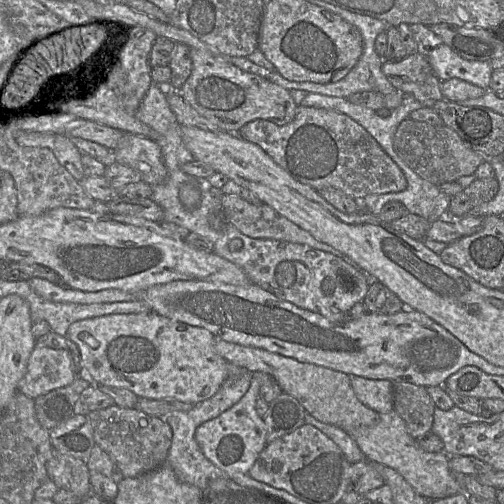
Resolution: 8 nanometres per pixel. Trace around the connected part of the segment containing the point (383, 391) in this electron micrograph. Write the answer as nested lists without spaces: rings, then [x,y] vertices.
[[[350,376],[351,387],[357,399],[378,414],[386,414],[394,409],[392,381]]]

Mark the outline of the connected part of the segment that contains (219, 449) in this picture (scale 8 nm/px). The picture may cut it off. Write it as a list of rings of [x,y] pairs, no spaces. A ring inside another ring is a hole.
[[[264,372],[252,373],[252,382],[242,399],[218,417],[197,427],[195,439],[204,456],[227,474],[248,473],[259,454],[267,445],[264,419],[256,411],[261,385],[272,378]]]

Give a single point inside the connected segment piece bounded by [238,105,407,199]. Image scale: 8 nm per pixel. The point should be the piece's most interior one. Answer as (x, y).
(321, 148)

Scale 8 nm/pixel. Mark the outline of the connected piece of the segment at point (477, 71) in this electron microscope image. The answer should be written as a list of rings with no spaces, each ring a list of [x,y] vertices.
[[[444,43],[434,48],[427,59],[433,72],[441,81],[458,78],[489,90],[494,71],[490,61],[464,59]]]

